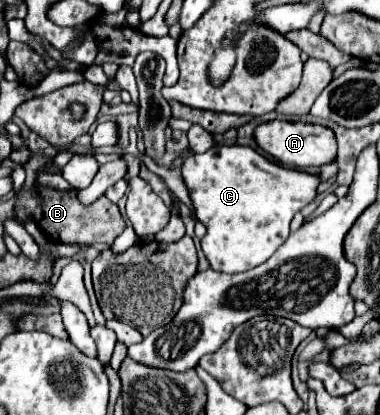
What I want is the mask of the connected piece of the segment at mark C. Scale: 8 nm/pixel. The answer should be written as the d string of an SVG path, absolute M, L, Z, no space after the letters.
M214 145L210 147L206 153L200 153L200 155L192 155L184 161L182 165L182 177L186 177L186 187L188 187L188 193L190 193L190 199L192 199L192 205L194 205L194 211L196 211L196 217L198 221L202 221L206 225L206 237L202 239L202 251L206 255L206 259L210 261L212 269L216 271L226 271L226 273L240 273L240 271L248 271L260 263L264 263L268 257L272 257L272 253L286 241L288 237L288 225L292 221L292 217L302 211L308 203L314 201L316 193L318 193L318 185L320 185L320 173L318 175L312 175L312 173L306 173L306 171L296 171L296 169L286 169L282 165L276 165L272 161L268 161L264 155L260 155L258 151L254 151L252 147L246 147L246 145Z

